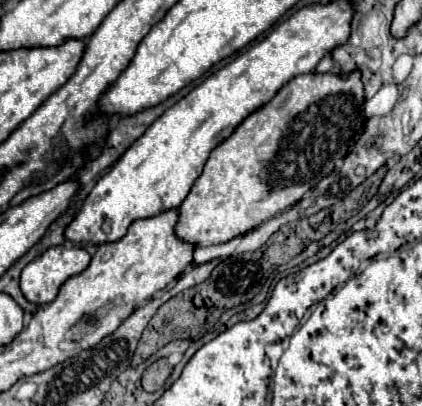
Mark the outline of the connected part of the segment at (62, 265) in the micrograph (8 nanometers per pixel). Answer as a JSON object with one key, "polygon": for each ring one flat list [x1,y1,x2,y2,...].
{"polygon":[[60,244,60,246,54,246,54,248,48,248,44,254,40,254,36,260,32,260,24,270,22,270,22,276,20,276,20,288,22,288,22,294,28,302,32,304,50,304,56,296,58,296,58,290,60,286,80,274,82,270,86,270,90,264,90,254,84,250,84,248,78,248,74,244]]}

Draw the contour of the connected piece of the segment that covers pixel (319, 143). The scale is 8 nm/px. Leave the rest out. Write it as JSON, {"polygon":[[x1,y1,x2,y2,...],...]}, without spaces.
{"polygon":[[360,70,350,74,302,74,292,78,268,104,254,110,230,138,218,144,204,166,202,176,180,204,180,220,176,234,196,246,212,246,232,240,256,224,274,218,278,212,294,206,300,198,312,190,320,178,332,174,336,162,346,158,356,140,364,132,364,84]]}

